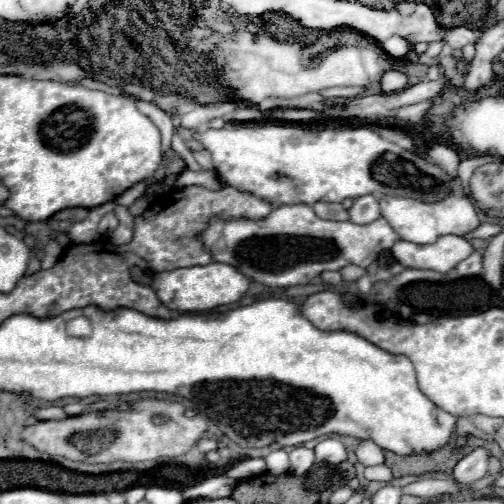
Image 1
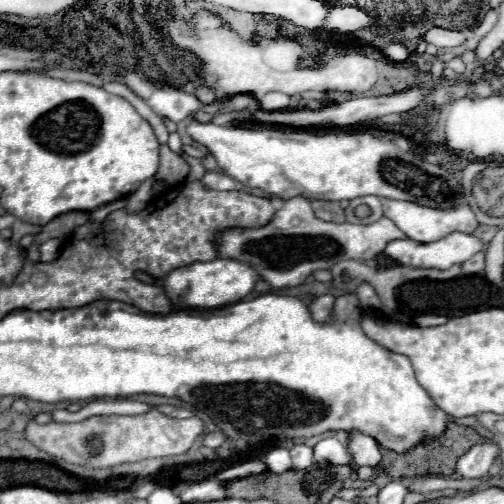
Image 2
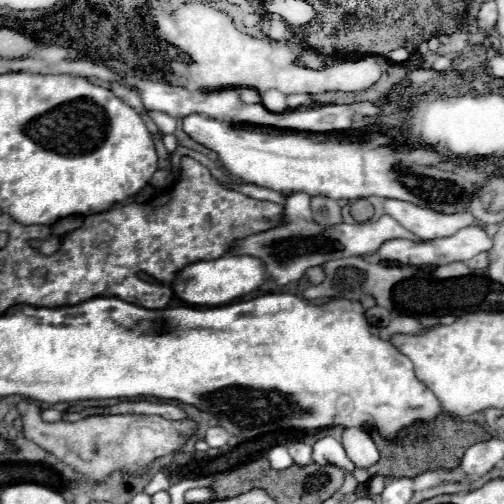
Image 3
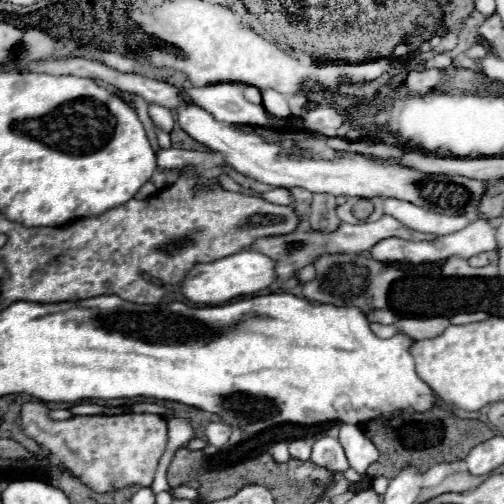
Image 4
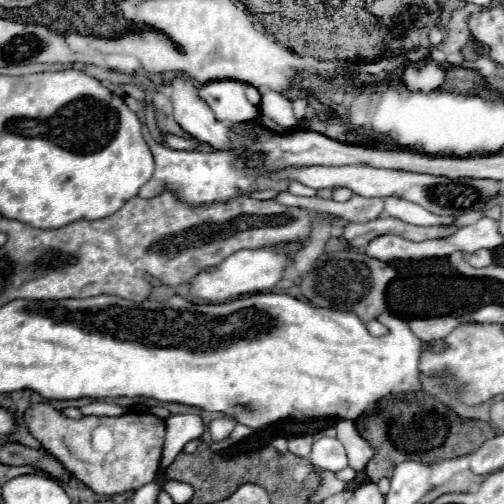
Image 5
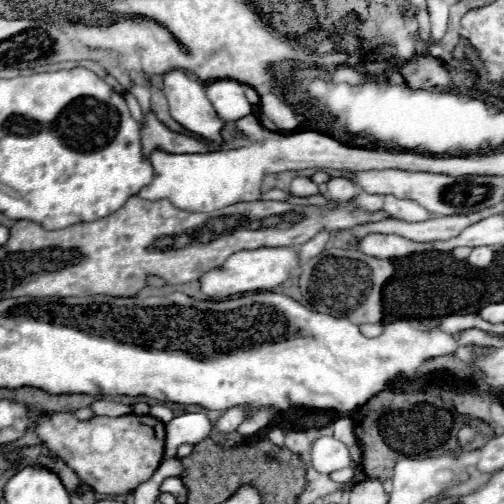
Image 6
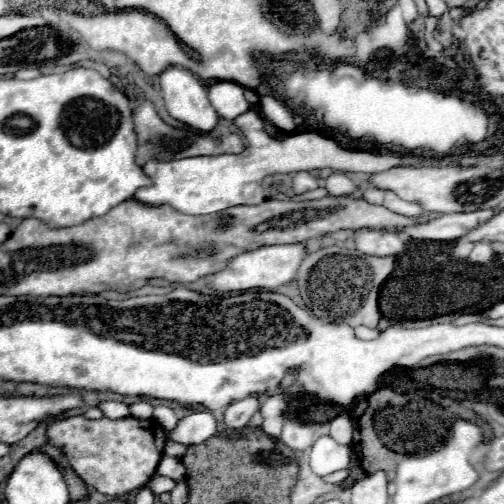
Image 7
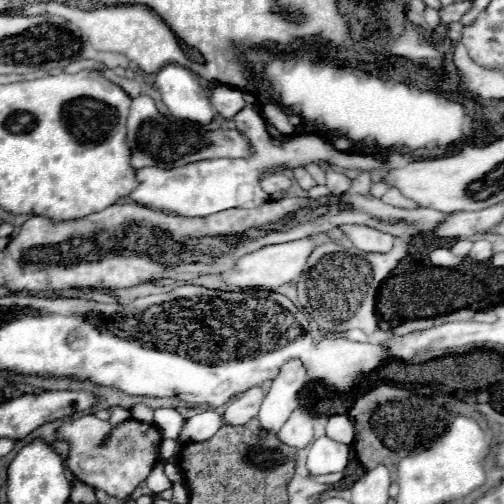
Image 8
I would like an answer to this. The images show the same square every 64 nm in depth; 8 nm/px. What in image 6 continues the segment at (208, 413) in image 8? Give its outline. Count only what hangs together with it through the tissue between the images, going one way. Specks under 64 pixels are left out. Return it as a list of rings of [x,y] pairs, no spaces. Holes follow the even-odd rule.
[[[194,412],[194,414],[182,414],[176,416],[168,426],[166,426],[166,458],[176,456],[176,448],[180,444],[198,444],[204,440],[212,430],[212,422],[206,414]]]

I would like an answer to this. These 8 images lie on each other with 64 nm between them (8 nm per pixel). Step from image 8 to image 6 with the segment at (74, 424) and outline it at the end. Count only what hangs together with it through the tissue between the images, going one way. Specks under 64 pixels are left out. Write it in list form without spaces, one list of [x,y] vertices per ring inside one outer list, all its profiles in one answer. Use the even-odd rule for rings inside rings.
[[[44,414],[36,426],[38,436],[42,442],[56,454],[60,456],[78,476],[80,480],[94,488],[98,494],[106,496],[118,496],[118,494],[128,494],[132,492],[138,484],[146,482],[158,464],[164,458],[164,424],[152,416],[118,416],[118,418],[108,418],[108,416],[96,416],[92,420],[78,420],[72,414]]]

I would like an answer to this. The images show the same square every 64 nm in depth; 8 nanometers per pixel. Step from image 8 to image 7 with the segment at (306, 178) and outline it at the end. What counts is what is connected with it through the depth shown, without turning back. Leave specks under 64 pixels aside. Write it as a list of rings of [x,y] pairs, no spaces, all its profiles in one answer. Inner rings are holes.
[[[296,172],[292,186],[294,186],[294,192],[300,194],[300,192],[308,192],[308,190],[318,188],[318,180],[310,172]]]

